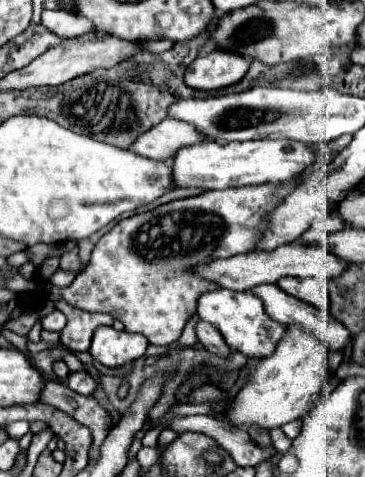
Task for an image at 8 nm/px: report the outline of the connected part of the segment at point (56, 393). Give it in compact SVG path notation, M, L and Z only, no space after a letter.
M46 380L44 382L40 402L66 412L80 424L88 426L92 432L92 438L94 438L89 450L89 461L98 460L100 446L106 440L106 434L110 430L110 414L92 396L82 396L78 392L72 392L60 380Z

